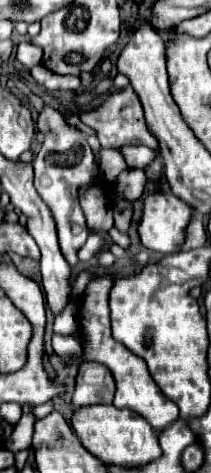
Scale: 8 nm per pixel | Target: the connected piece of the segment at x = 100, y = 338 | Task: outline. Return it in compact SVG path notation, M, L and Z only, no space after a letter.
M105 273L105 275L97 275L93 277L83 295L81 295L81 305L77 311L77 321L79 321L79 329L83 333L83 353L81 355L69 355L63 357L65 365L81 365L83 361L97 361L103 363L105 367L109 367L109 371L115 377L117 383L117 393L113 399L115 407L125 407L131 411L137 411L139 415L143 415L149 425L157 431L163 431L165 427L169 427L173 421L177 421L179 417L179 409L173 401L169 401L159 387L155 385L155 381L149 377L149 371L145 367L145 361L141 361L141 357L129 353L129 349L125 349L119 341L113 341L111 335L111 325L109 325L109 305L107 305L107 297L109 297L109 289L113 283L113 275Z

